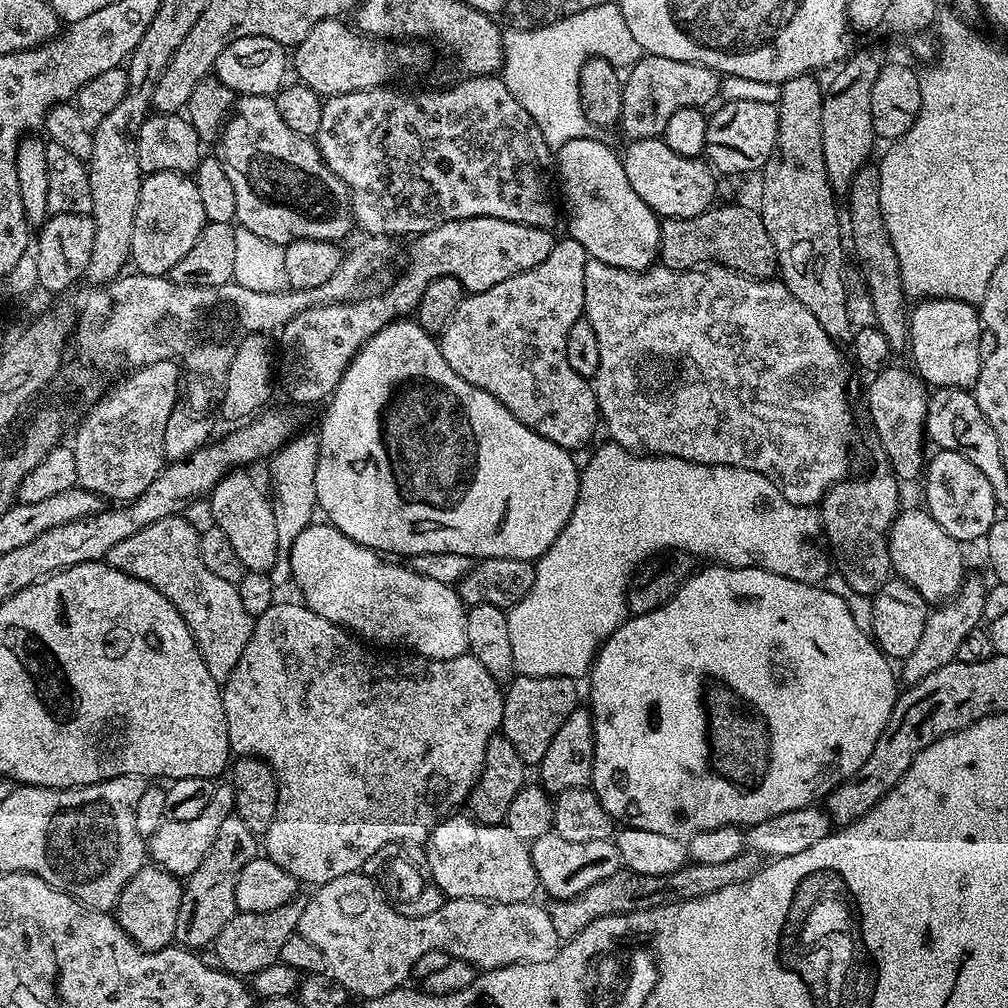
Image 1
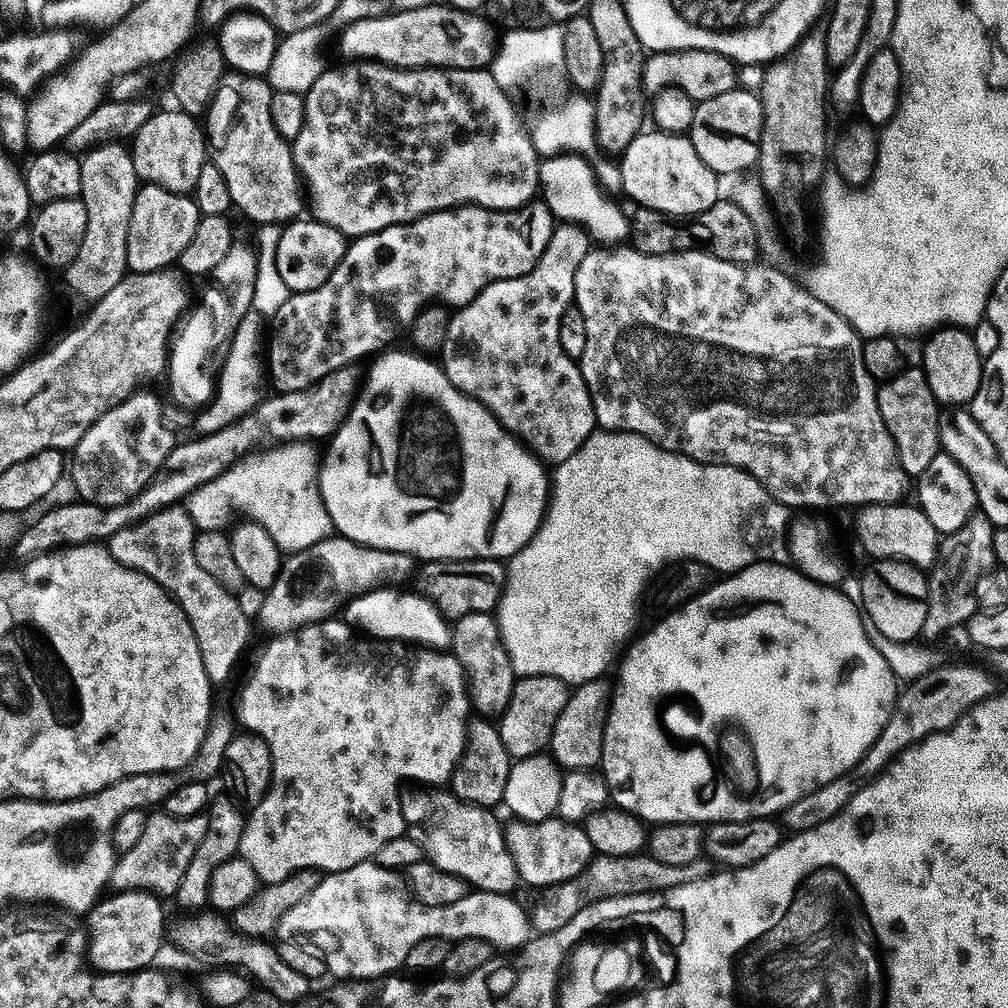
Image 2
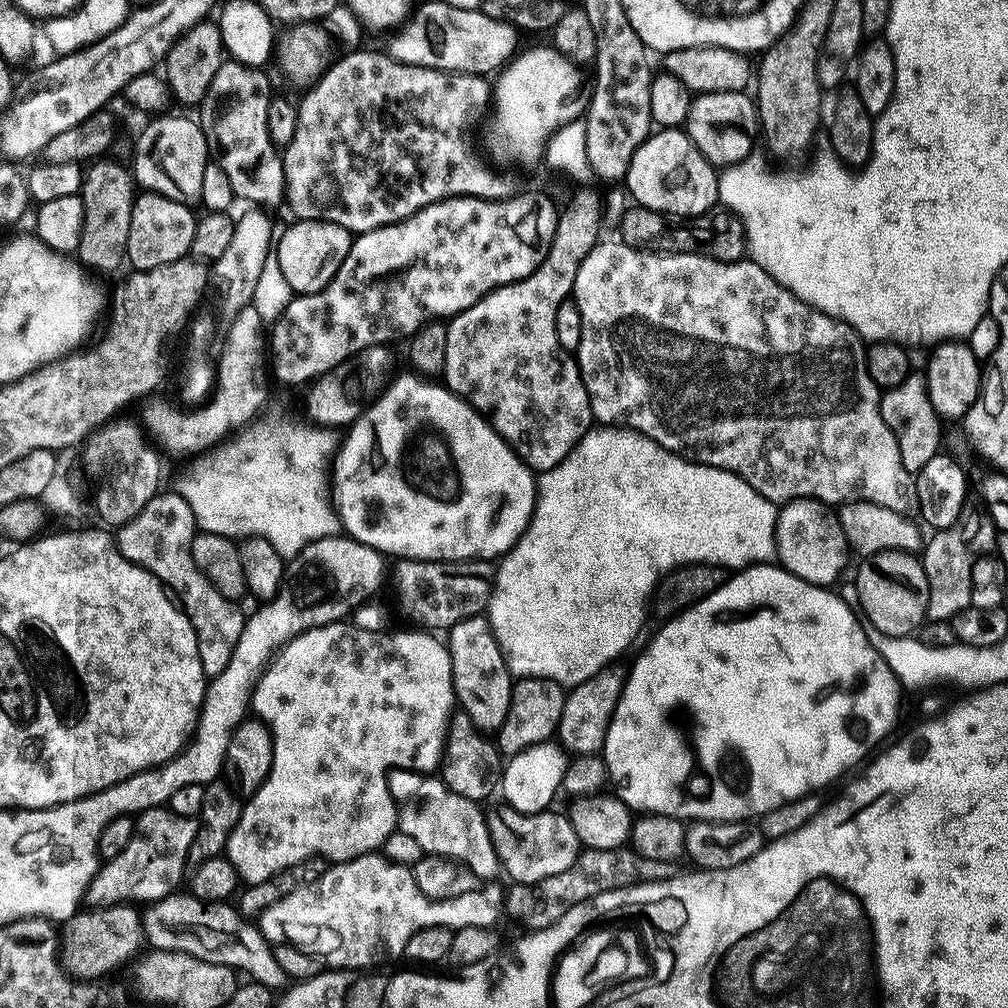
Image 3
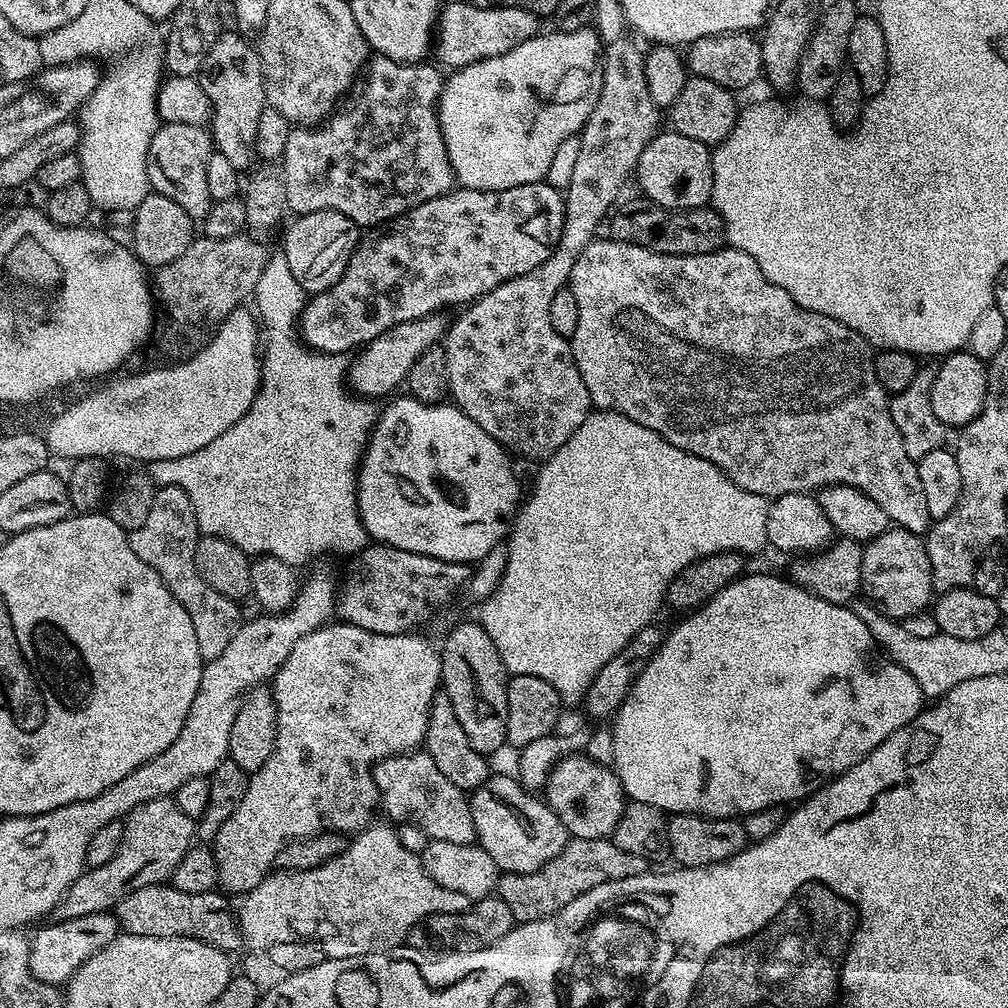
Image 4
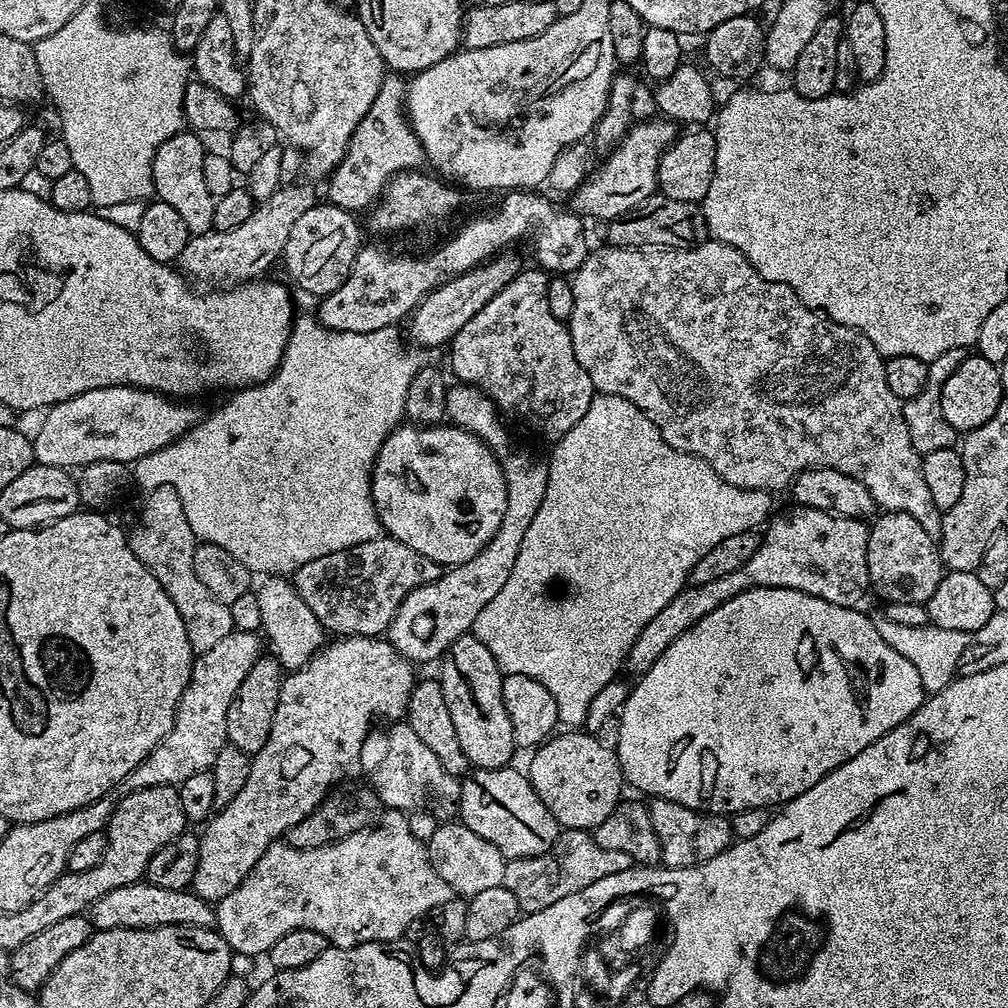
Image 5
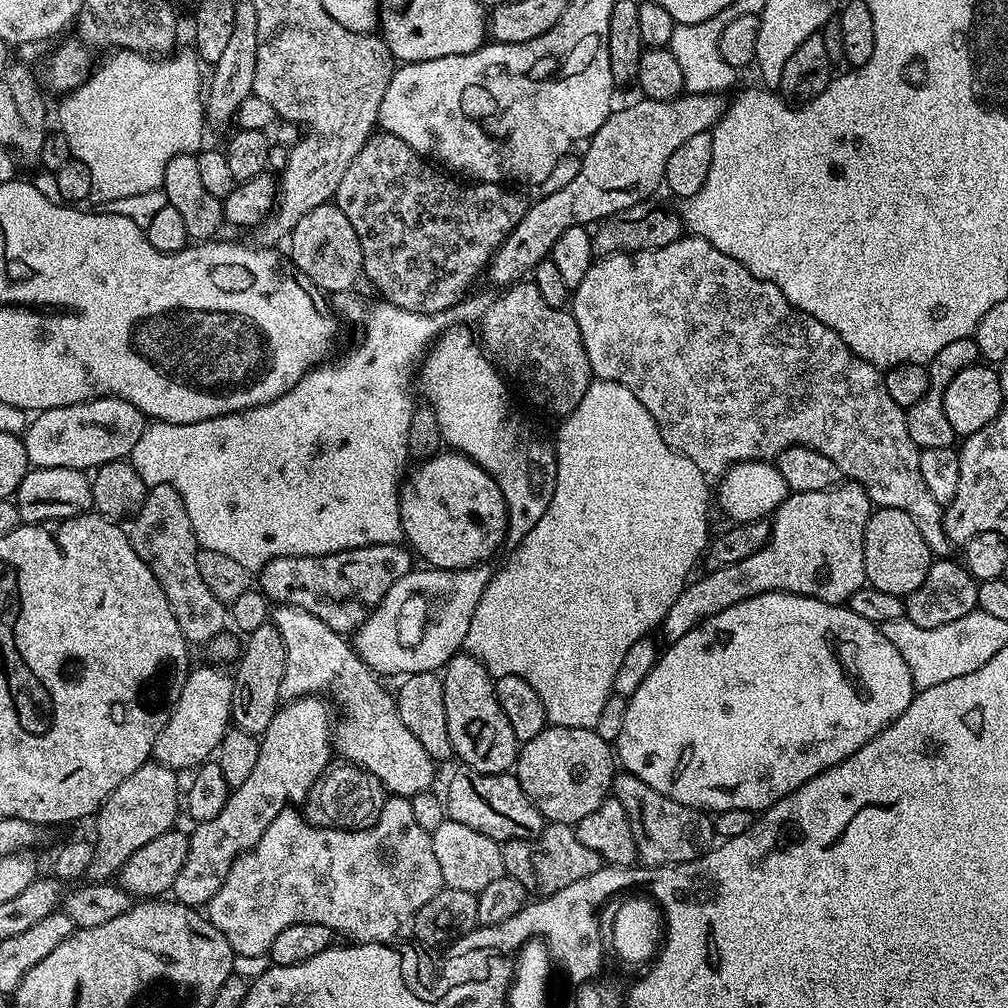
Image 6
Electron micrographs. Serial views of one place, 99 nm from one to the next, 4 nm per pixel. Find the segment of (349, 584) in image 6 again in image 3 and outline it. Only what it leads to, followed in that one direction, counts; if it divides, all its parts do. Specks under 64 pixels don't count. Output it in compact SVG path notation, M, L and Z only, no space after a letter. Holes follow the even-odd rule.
M397 559L396 564L396 600L400 608L413 620L413 625L428 630L447 630L460 620L479 616L487 609L492 596L494 568L487 560L406 560Z

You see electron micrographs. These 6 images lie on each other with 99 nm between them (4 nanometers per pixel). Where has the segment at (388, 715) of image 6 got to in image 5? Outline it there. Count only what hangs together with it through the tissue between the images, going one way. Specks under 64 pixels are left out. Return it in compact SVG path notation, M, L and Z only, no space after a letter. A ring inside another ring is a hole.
M272 574L267 577L268 580L265 582L261 588L257 587L255 589L255 594L258 598L258 605L259 609L261 610L261 624L260 627L262 629L263 635L266 637L268 635L268 640L272 643L271 651L274 653L277 660L280 662L281 669L287 670L288 672L297 672L299 668L304 667L305 664L308 663L309 660L312 659L313 656L317 655L323 649L326 643L326 628L325 625L322 625L318 622L318 618L314 618L314 610L310 610L310 606L306 606L306 602L302 602L302 598L298 594L298 590L292 585L291 579L285 578L283 575L280 574ZM396 722L385 732L369 731L360 751L360 772L368 775L370 785L381 805L388 810L405 814L413 810L432 813L437 821L444 822L458 812L458 792L453 777L442 770L442 762L426 747L418 734L406 722Z

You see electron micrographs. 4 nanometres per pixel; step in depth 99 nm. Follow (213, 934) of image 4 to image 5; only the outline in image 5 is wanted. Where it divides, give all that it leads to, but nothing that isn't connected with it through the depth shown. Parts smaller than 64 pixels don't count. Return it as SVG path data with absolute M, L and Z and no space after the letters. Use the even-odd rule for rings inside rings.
M147 882L118 886L118 890L102 894L91 904L86 915L93 929L101 932L115 928L157 928L166 924L189 924L199 928L210 928L216 922L215 907L209 901L198 898L195 892L166 890L162 886L154 886Z

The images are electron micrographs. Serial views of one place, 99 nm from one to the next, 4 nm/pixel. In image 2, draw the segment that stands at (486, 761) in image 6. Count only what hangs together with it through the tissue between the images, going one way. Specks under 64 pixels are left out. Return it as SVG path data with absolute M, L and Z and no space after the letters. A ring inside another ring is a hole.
M492 612L466 614L450 628L450 652L464 668L470 704L481 717L496 718L510 702L514 673L508 652L500 637L500 625Z

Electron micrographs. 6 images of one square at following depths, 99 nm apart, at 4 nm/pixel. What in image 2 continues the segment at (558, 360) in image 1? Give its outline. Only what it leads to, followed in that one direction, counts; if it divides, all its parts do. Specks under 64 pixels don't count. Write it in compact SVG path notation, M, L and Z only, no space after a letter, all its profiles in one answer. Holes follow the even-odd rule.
M557 223L534 270L518 278L494 281L470 303L463 305L457 316L455 313L454 318L449 319L442 349L442 367L454 387L489 408L507 432L531 449L541 461L552 466L570 458L570 454L574 454L574 450L578 450L578 446L582 446L588 435L598 428L580 365L566 354L566 350L562 350L562 342L558 338L562 314L576 299L578 266L582 266L582 258L586 258L589 250L590 237L580 225Z

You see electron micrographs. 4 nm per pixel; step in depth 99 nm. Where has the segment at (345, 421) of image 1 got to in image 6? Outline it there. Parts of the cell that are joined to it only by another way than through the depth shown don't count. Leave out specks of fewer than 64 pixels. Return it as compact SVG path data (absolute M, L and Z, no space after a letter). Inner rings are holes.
M440 450L417 464L416 473L400 489L404 540L434 568L470 568L488 562L496 547L505 543L508 530L508 505L494 478L455 450Z

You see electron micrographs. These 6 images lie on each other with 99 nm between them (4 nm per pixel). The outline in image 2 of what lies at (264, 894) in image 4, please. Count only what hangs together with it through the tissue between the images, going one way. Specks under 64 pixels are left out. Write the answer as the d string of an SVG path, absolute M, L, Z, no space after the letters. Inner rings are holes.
M364 860L358 866L350 866L341 872L327 873L321 879L318 886L314 886L314 890L310 890L310 894L306 894L306 898L302 898L302 902L298 902L298 906L290 906L290 910L286 910L286 914L282 914L280 921L276 923L276 931L274 933L277 941L282 940L298 940L301 944L319 952L320 956L326 962L329 973L334 977L341 976L339 979L344 982L355 982L358 980L367 980L369 982L375 981L377 978L384 978L387 972L392 972L395 968L403 969L405 967L404 959L406 954L410 954L410 950L421 938L430 938L431 936L441 936L450 942L458 940L469 940L470 938L478 938L485 940L492 945L493 949L500 950L500 948L512 948L511 950L519 950L528 943L530 939L530 916L527 911L520 909L520 904L511 895L502 892L482 892L479 890L469 891L468 895L464 896L458 902L454 902L450 906L438 906L437 908L425 908L423 906L417 907L417 912L412 912L414 909L414 900L410 895L410 889L406 883L405 877L399 871L391 868L383 868L378 866L372 860Z

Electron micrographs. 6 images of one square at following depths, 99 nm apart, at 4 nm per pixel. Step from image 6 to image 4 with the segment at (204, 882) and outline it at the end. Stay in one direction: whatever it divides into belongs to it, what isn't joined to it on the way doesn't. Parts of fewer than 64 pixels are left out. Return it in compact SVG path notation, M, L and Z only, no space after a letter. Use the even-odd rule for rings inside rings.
M329 622L298 642L270 687L276 699L276 745L262 770L251 773L246 798L222 822L214 841L219 887L225 893L254 890L273 871L278 854L292 840L324 834L355 834L373 823L380 792L372 769L377 760L419 749L430 706L441 691L440 654L420 634L374 634L362 626Z

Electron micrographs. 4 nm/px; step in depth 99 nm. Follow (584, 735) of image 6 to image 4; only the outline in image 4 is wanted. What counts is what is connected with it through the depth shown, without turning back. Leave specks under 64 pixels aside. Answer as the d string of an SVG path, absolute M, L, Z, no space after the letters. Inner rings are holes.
M587 754L565 756L553 767L544 787L545 801L556 811L562 826L566 826L569 837L572 838L598 838L607 840L624 813L626 797L624 787L620 784L615 771L609 765L594 762Z

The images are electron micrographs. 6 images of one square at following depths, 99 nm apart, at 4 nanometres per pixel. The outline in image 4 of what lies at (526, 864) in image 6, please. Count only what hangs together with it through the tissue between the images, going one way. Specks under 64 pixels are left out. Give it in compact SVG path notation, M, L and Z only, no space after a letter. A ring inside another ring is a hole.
M572 838L557 856L546 862L546 866L526 874L503 873L498 895L502 902L506 902L506 906L510 906L510 914L514 914L517 922L525 924L561 912L570 906L570 902L574 902L574 898L586 894L586 890L594 890L594 886L618 882L622 878L634 878L649 871L649 868L650 862L646 858L638 858L638 854L621 850L610 838Z

